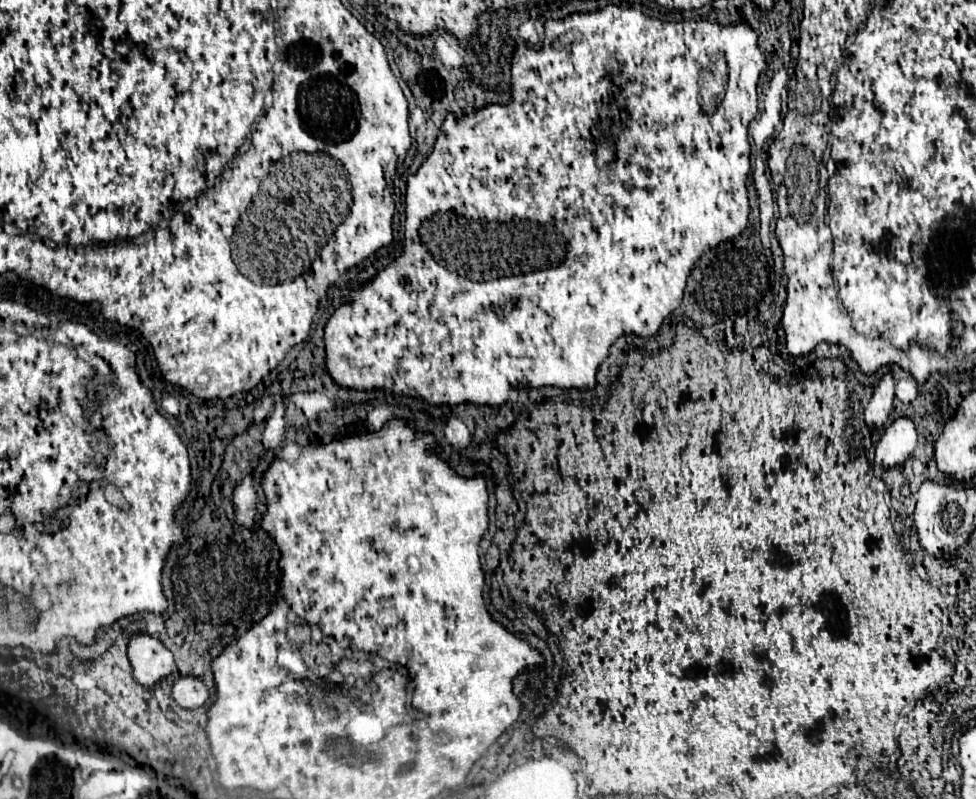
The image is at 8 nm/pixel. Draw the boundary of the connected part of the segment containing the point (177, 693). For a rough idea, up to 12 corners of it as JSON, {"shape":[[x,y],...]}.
{"shape":[[184,676],[172,684],[180,708],[200,708],[208,690],[200,678]]}

